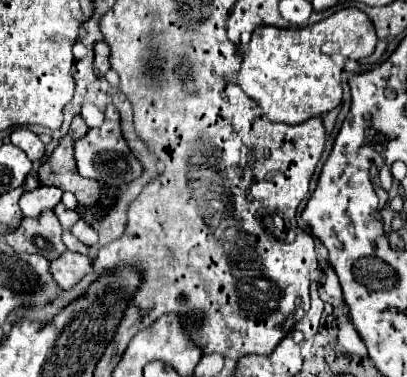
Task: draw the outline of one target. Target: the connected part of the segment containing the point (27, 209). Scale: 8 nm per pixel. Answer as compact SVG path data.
M39 186L31 192L23 192L23 196L19 200L23 216L37 218L37 216L41 216L43 210L53 210L61 202L61 194L63 194L63 190L55 188L55 186Z

